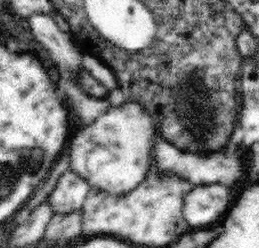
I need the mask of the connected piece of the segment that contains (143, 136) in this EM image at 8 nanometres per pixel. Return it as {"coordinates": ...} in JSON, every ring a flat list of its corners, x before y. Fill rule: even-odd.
{"coordinates":[[127,100,119,108,111,107,105,114,101,114,91,125,84,128,83,132,79,132,79,136,73,133,67,144,70,158,69,169,85,178,91,187,99,186,101,190,107,190,109,194,127,194,145,178,145,174,149,174,149,164,152,159,155,159,152,158,151,152,157,138,162,139,162,136,157,132,157,125,153,124,150,114,147,114,137,101]]}

